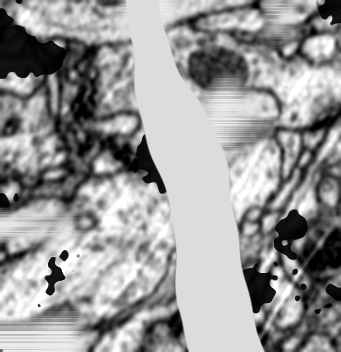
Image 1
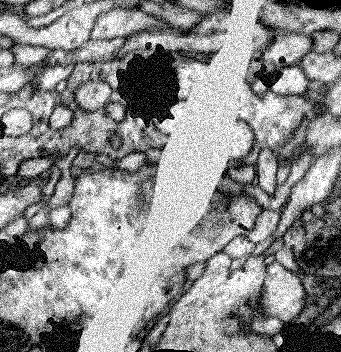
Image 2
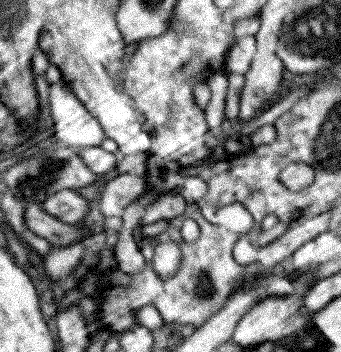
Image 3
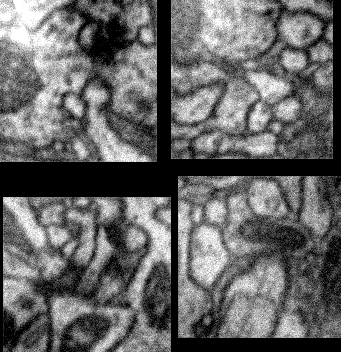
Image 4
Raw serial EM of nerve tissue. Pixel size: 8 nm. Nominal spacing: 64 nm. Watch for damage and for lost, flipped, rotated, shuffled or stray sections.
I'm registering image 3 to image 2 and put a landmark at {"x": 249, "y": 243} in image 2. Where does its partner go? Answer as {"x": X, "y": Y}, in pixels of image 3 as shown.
{"x": 117, "y": 176}

